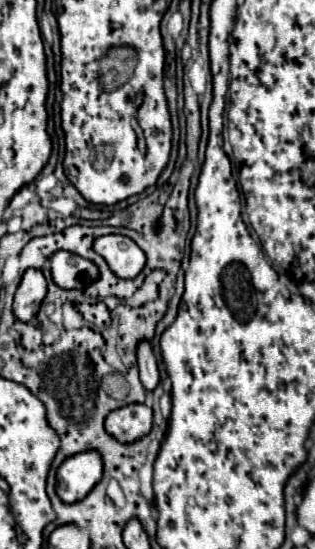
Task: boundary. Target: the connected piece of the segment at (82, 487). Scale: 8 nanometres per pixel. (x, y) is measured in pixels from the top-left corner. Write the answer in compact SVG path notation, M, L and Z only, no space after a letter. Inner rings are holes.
M95 450L67 458L57 470L57 496L65 504L83 500L103 478L101 456Z

